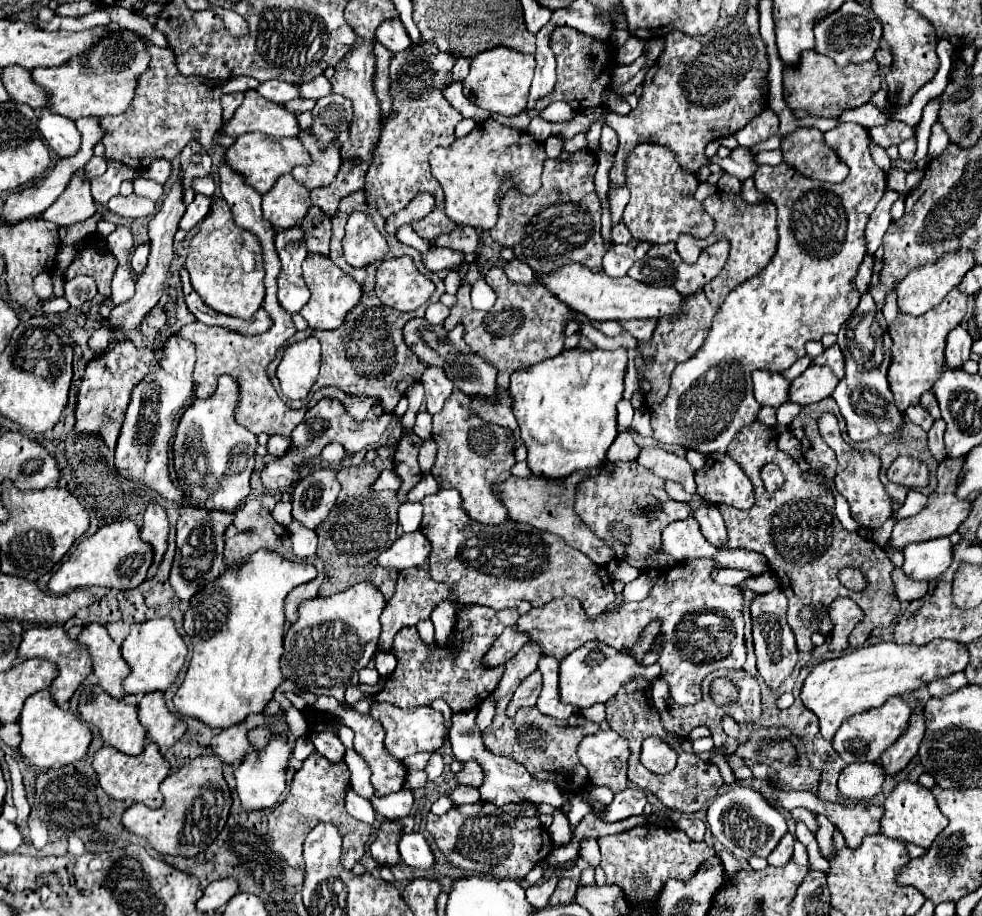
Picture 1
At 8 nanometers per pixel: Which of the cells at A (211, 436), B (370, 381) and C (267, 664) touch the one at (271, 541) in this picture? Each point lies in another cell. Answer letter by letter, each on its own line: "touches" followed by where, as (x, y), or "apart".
A: touches (241, 505)
B: apart
C: touches (265, 550)

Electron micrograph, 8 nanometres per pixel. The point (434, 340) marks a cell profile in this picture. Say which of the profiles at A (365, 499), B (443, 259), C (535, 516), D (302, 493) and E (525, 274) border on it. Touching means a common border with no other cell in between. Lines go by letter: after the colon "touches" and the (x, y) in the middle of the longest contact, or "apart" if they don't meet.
A: apart
B: apart
C: apart
D: apart
E: apart

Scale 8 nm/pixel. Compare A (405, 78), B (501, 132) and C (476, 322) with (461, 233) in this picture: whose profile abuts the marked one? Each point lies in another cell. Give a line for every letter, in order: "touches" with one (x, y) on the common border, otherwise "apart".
A: touches (443, 233)
B: touches (471, 225)
C: apart

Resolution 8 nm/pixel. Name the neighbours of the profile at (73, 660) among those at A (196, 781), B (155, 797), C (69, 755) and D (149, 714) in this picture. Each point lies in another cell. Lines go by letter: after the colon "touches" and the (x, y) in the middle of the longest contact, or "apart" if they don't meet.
A: apart
B: apart
C: touches (54, 700)
D: apart

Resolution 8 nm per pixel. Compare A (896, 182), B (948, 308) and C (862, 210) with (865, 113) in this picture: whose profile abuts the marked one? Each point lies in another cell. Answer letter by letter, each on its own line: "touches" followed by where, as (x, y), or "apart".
A: apart
B: apart
C: touches (857, 124)

